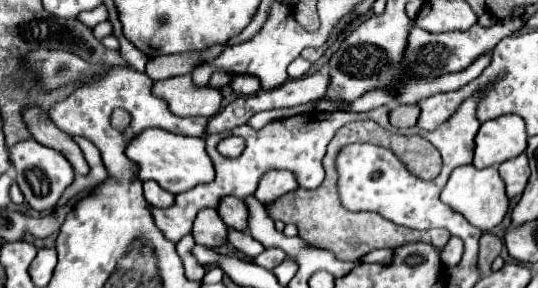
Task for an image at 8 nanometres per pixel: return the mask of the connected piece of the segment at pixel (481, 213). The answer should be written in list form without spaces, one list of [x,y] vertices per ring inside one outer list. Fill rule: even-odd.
[[[472,163],[470,165],[462,165],[456,167],[440,195],[440,199],[450,205],[454,211],[462,213],[474,227],[488,231],[492,227],[496,227],[506,211],[508,211],[508,197],[506,197],[506,189],[504,189],[504,181],[498,175],[498,171],[494,167],[488,169],[476,169]]]

